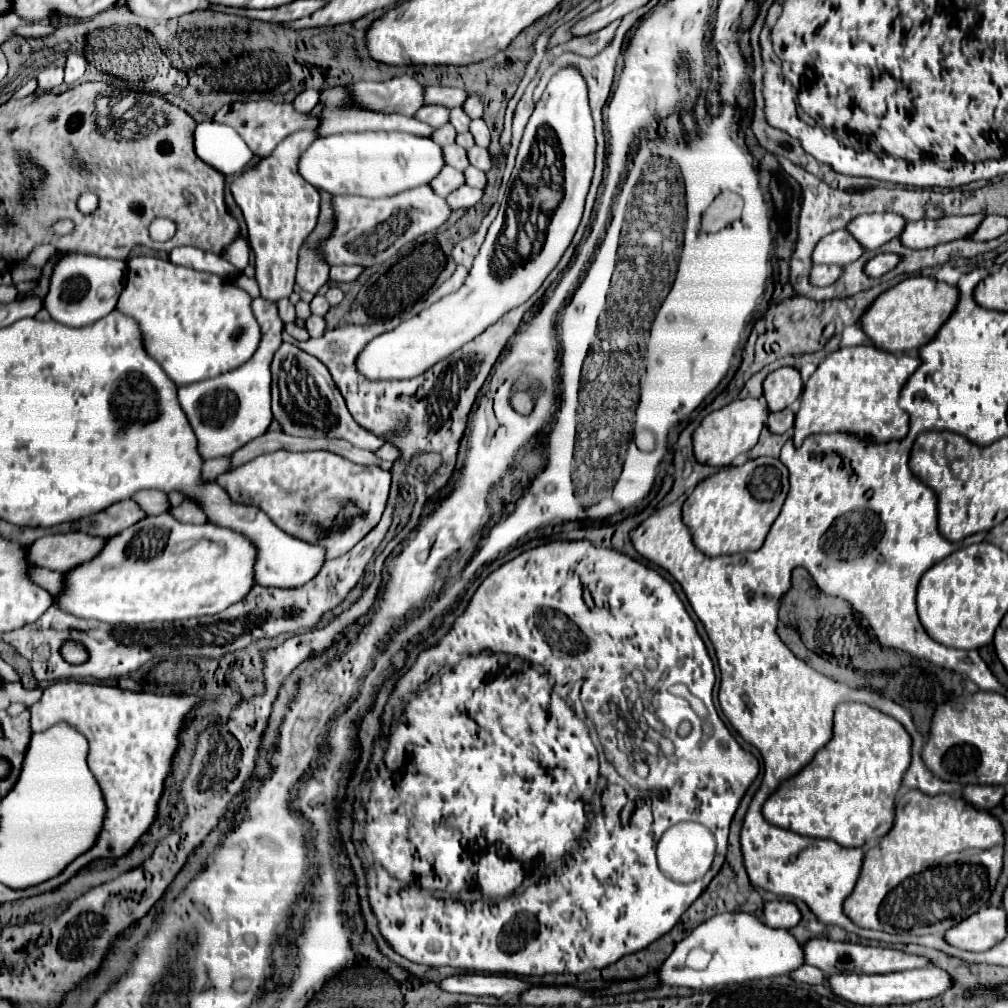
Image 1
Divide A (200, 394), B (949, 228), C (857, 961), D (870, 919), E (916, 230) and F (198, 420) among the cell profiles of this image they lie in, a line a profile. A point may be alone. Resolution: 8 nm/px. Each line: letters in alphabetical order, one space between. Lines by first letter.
A F
B E
C
D

